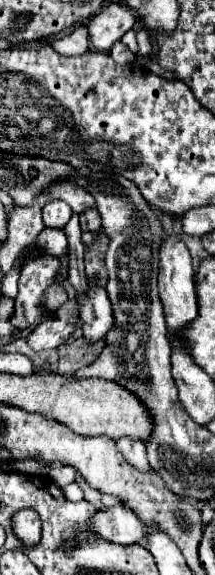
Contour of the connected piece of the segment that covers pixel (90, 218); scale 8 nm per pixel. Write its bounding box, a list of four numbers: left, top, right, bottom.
[79,209,101,233]

